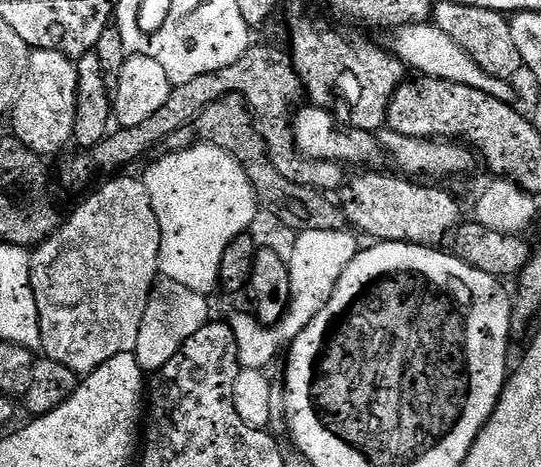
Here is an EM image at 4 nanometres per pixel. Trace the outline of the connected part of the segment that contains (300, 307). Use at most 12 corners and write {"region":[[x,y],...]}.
{"region":[[346,229],[304,231],[274,325],[228,319],[243,369],[267,370],[327,305],[360,251]]}

